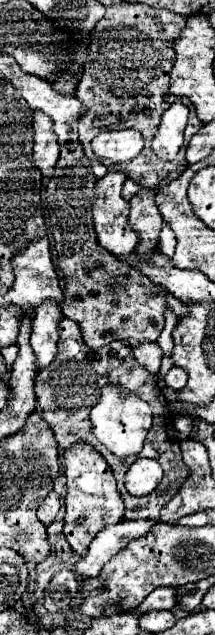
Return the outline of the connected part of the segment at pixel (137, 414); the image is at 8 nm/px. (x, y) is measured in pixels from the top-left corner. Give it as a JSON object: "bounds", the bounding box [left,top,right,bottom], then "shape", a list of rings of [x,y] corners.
{"bounds":[90,386,153,458],"shape":[[[106,386],[102,390],[102,396],[98,404],[90,412],[92,428],[96,438],[114,454],[120,458],[134,456],[142,450],[144,440],[153,422],[151,408],[147,402],[142,401],[132,392],[122,392],[120,386]]]}

